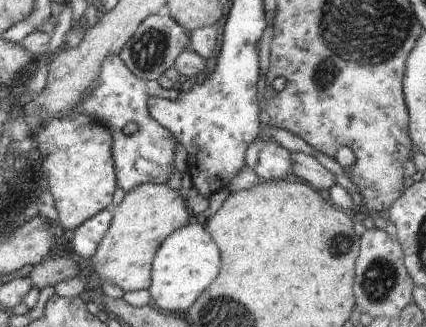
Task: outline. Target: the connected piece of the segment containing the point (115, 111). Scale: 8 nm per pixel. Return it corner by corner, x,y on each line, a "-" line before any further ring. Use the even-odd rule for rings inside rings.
113,54
107,56
102,63
98,86
75,109
75,113
90,115
112,131
112,156
117,187
125,193
144,183
167,184
169,175
174,172
176,137
153,119
148,110
149,98
176,102
180,93
178,90
164,89
158,80
138,78
117,54

